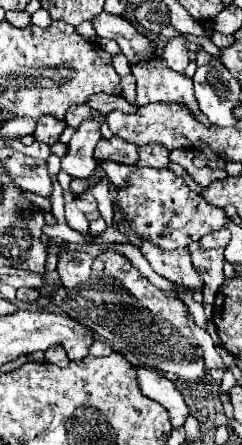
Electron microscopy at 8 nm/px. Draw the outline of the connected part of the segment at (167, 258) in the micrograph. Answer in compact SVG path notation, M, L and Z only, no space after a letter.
M140 239L140 253L146 257L146 261L152 265L156 273L166 277L168 281L182 285L190 291L202 289L202 279L194 271L190 263L190 251L188 249L176 249L166 253L164 249L158 249L152 241L142 241Z

